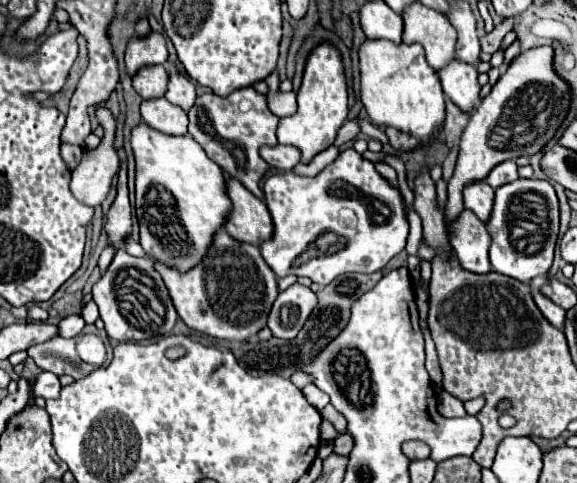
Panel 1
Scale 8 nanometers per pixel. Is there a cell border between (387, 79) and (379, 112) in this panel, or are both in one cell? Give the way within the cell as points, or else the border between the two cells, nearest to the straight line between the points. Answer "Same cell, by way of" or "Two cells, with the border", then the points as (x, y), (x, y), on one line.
Same cell, by way of (383, 96)

